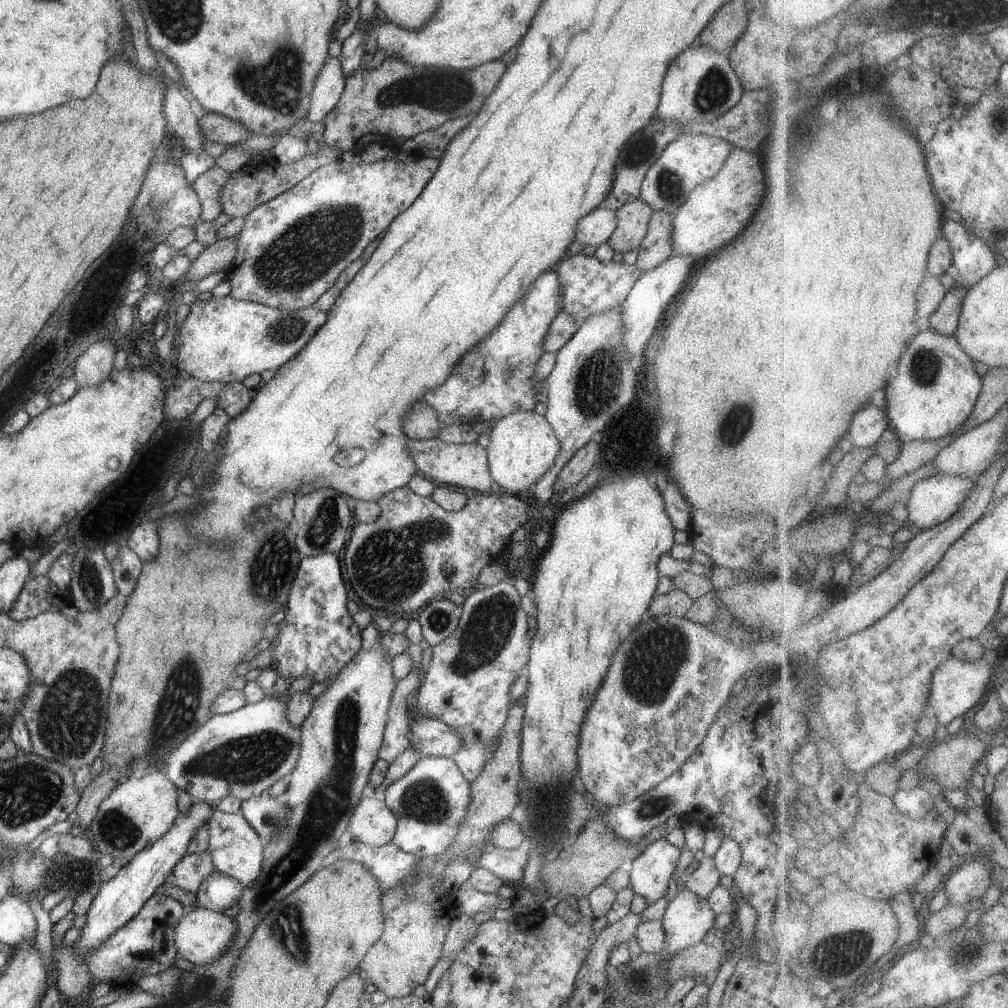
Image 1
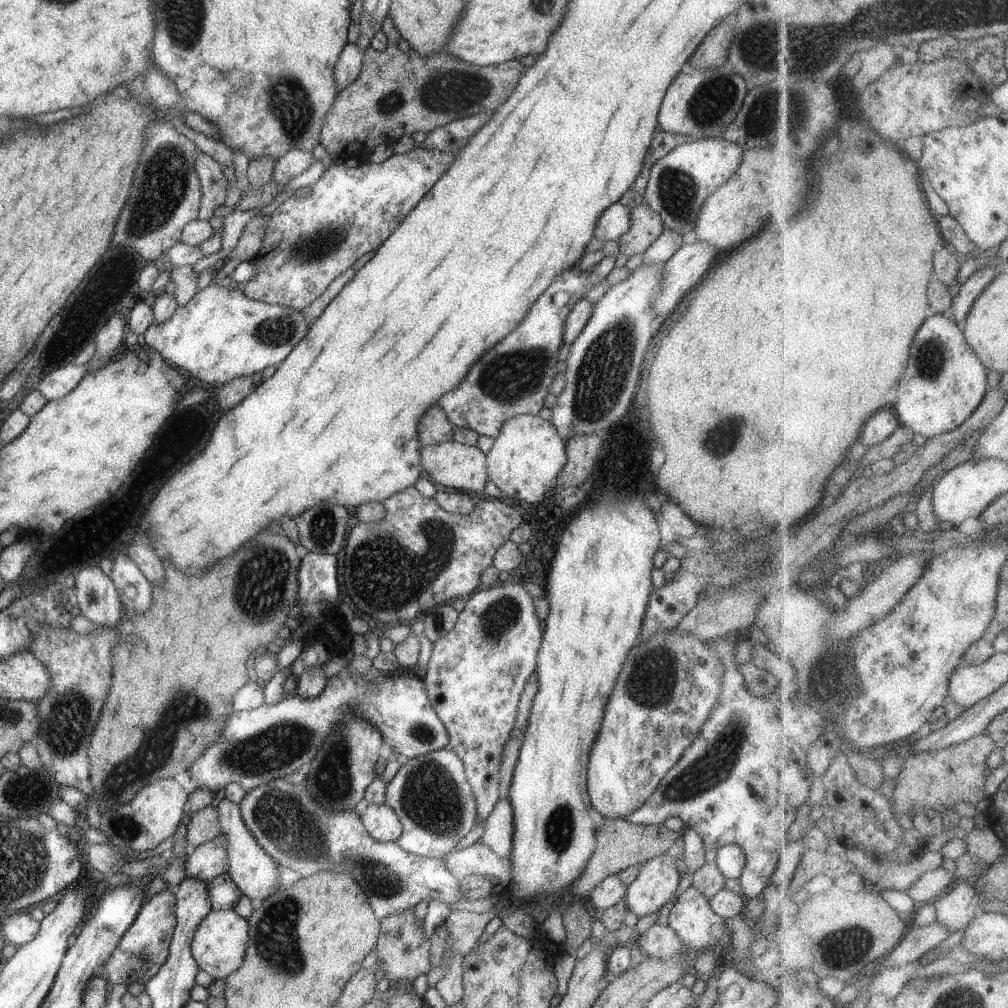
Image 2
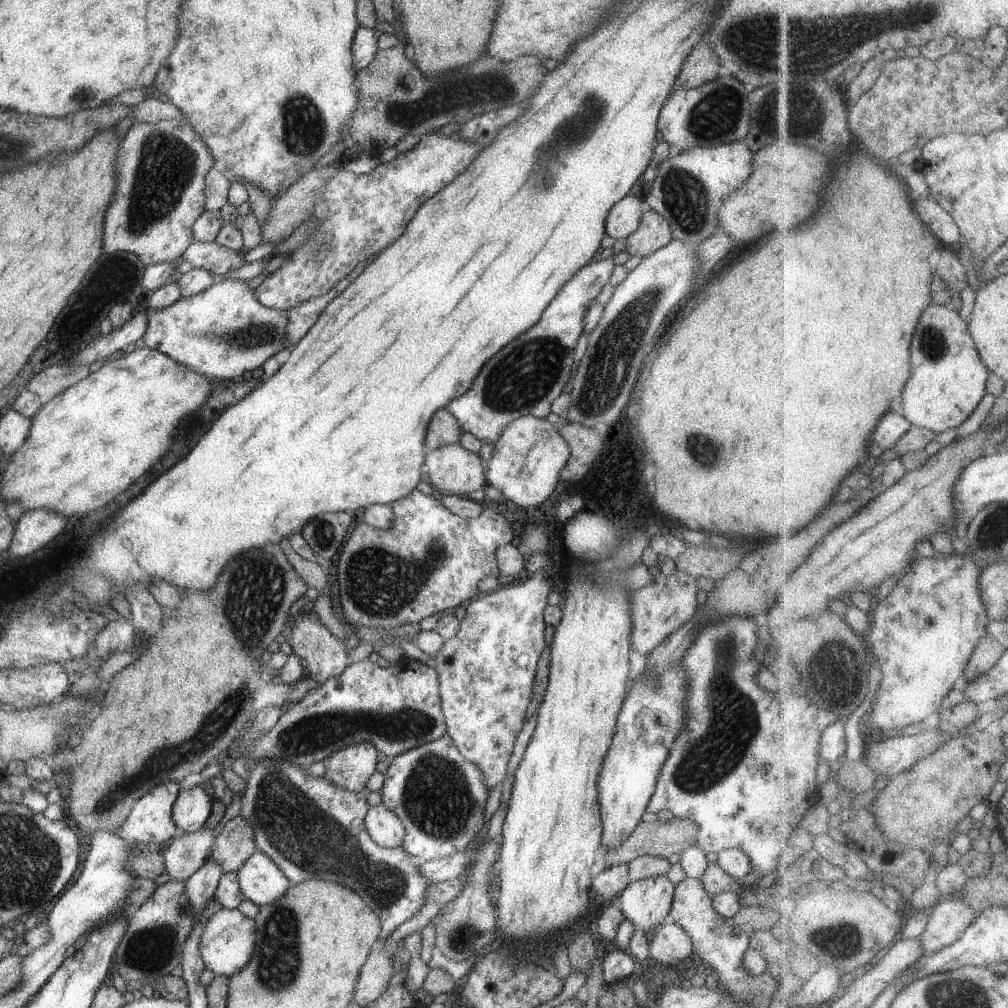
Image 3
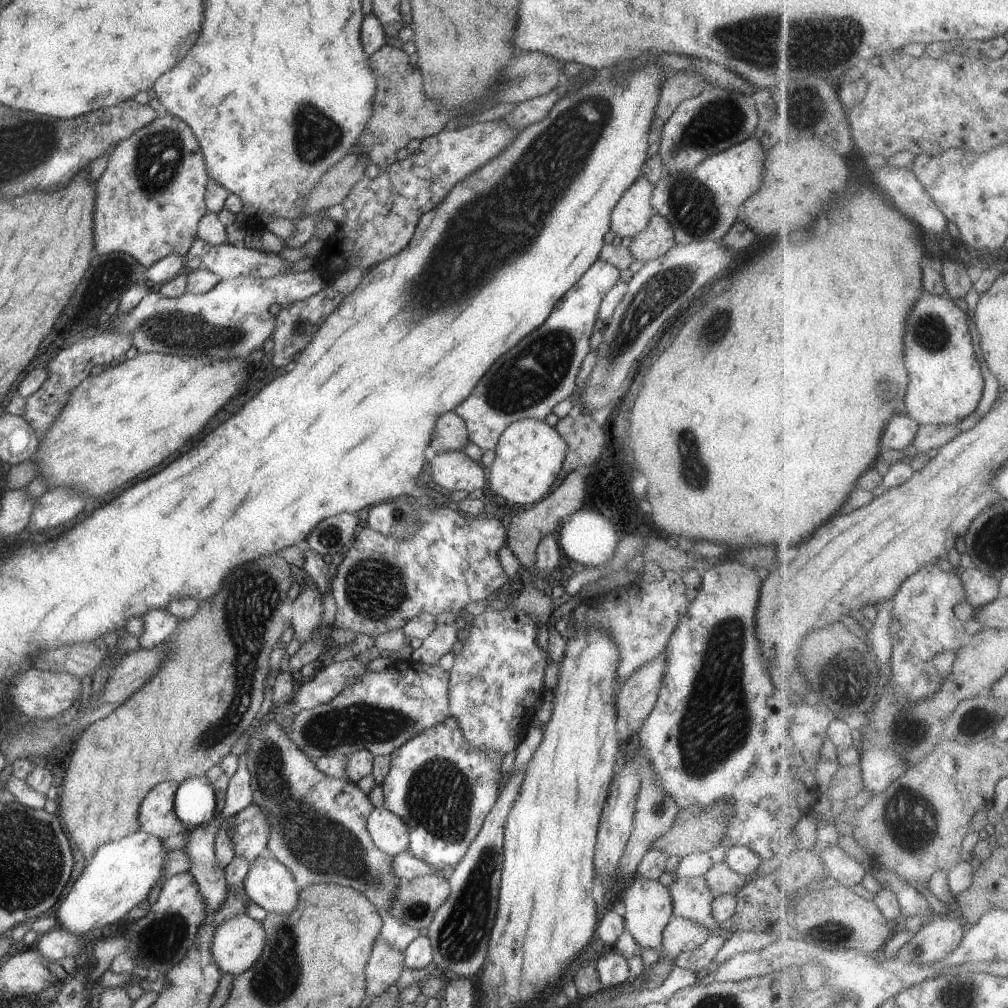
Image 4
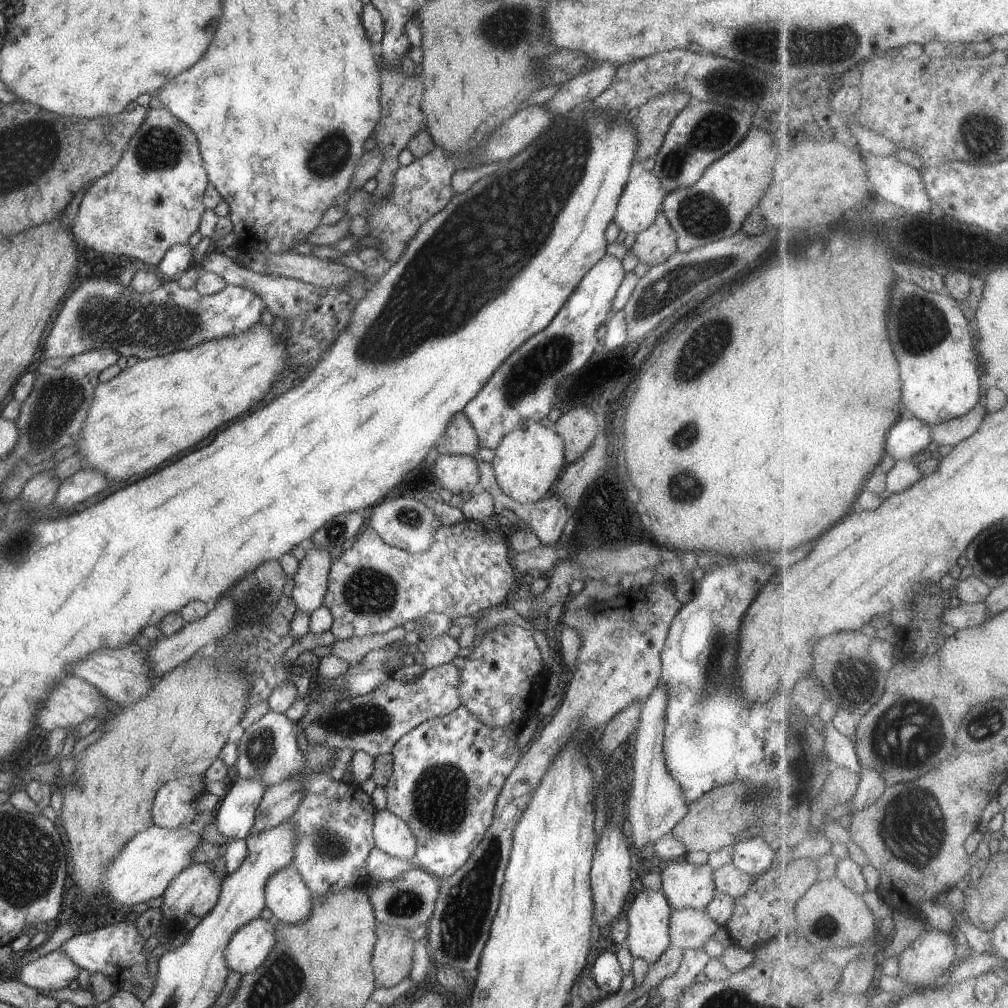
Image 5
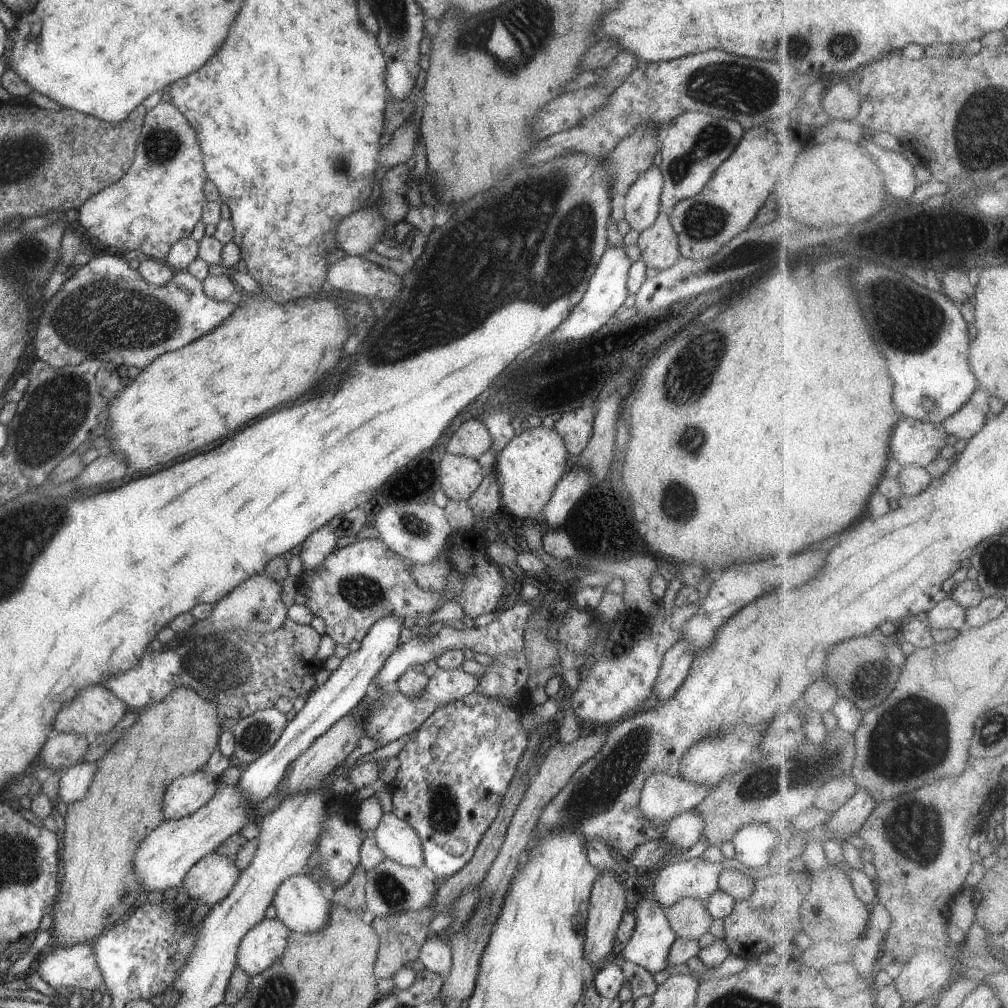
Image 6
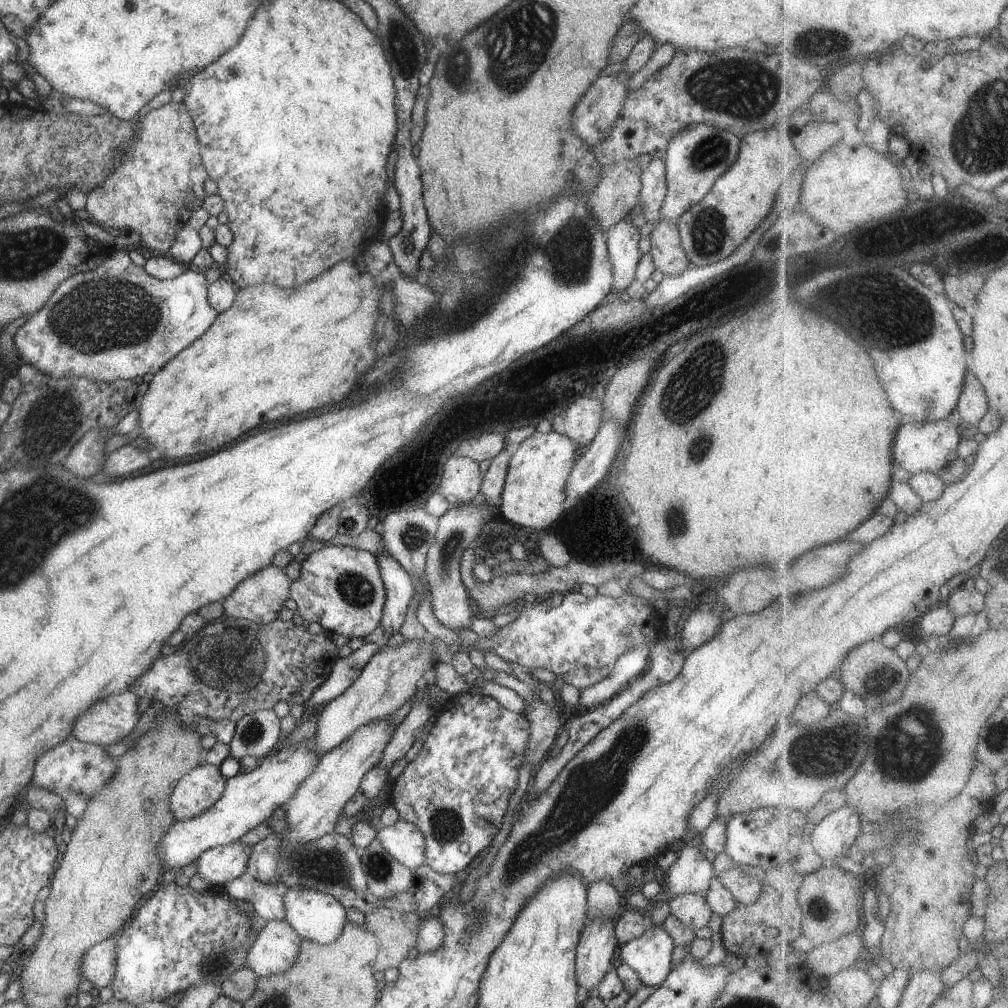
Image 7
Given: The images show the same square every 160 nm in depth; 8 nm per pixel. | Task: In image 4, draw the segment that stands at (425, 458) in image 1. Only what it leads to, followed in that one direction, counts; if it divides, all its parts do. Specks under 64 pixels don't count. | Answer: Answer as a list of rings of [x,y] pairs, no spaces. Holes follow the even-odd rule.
[[[463,452],[438,453],[431,464],[434,483],[449,493],[472,493],[488,487],[487,469]]]

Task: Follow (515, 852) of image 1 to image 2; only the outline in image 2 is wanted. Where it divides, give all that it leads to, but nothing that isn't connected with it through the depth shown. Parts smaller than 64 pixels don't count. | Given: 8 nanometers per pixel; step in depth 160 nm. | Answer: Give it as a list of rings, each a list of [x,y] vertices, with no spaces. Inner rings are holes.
[[[479,841],[445,858],[444,866],[459,880],[464,876],[484,876],[500,886],[512,880],[512,860],[495,854]]]

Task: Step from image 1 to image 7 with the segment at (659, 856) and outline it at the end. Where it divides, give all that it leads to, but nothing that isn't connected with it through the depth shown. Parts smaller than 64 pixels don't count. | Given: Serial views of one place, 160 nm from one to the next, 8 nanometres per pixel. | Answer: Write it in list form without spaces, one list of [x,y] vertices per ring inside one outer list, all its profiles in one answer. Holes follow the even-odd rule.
[[[650,925],[640,938],[621,946],[620,958],[646,987],[659,987],[671,971],[675,947],[673,938],[661,925]]]

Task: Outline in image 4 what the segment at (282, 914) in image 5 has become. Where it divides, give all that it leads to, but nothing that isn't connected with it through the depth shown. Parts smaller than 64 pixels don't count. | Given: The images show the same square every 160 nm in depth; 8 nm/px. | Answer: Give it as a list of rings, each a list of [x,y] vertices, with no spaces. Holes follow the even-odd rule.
[[[264,854],[251,863],[244,880],[244,894],[267,913],[288,914],[298,906],[299,886],[290,870]]]

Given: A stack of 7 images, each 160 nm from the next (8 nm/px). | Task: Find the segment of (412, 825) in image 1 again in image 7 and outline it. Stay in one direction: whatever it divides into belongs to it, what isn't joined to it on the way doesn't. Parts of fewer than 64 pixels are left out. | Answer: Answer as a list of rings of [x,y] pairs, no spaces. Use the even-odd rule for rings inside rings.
[[[466,691],[458,693],[457,695],[450,695],[448,699],[443,702],[439,712],[436,714],[434,725],[430,728],[426,741],[422,744],[422,749],[414,760],[409,762],[406,768],[392,780],[393,786],[390,790],[392,794],[390,794],[389,798],[389,803],[392,803],[392,806],[399,812],[400,820],[415,824],[424,833],[426,843],[425,862],[430,865],[430,868],[433,868],[440,874],[465,874],[490,848],[492,840],[494,836],[500,832],[502,821],[504,820],[504,816],[506,816],[506,812],[508,812],[508,806],[510,806],[508,802],[510,802],[512,794],[516,792],[516,787],[518,786],[518,771],[525,758],[528,739],[529,722],[524,714],[518,714],[517,712],[500,706],[500,703],[491,696]]]

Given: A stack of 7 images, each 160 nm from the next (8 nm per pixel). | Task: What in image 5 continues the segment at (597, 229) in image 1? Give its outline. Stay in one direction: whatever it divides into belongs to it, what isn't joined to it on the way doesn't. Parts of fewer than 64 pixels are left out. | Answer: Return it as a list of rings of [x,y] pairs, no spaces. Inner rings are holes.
[[[639,170],[625,184],[613,222],[625,233],[638,235],[656,221],[666,195],[652,171]]]

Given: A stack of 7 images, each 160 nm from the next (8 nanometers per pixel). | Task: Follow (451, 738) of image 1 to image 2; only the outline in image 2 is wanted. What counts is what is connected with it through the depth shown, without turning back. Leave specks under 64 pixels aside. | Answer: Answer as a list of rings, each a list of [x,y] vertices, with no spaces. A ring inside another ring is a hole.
[[[372,667],[368,674],[350,674],[344,671],[330,677],[324,692],[312,700],[298,695],[294,697],[285,695],[274,706],[262,704],[255,710],[233,711],[226,720],[222,736],[204,750],[204,754],[188,768],[188,772],[194,778],[198,788],[210,790],[212,794],[218,796],[221,796],[228,784],[234,782],[240,784],[246,792],[250,792],[262,784],[284,778],[299,770],[304,764],[312,762],[314,756],[318,754],[318,746],[334,732],[334,728],[340,724],[340,720],[344,720],[346,714],[354,714],[354,712],[356,716],[368,720],[372,726],[380,728],[385,751],[394,750],[401,757],[402,763],[430,752],[436,752],[436,750],[442,750],[442,748],[449,748],[450,736],[430,704],[423,680],[416,674],[410,673],[410,670],[401,669],[391,675],[380,673]]]

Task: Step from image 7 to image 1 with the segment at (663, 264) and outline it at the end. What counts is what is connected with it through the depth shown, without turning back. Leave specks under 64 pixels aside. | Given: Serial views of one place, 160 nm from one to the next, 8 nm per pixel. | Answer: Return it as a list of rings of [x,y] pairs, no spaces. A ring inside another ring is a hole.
[[[640,198],[615,210],[617,227],[607,240],[612,250],[624,254],[638,249],[648,232],[653,212],[653,208]]]

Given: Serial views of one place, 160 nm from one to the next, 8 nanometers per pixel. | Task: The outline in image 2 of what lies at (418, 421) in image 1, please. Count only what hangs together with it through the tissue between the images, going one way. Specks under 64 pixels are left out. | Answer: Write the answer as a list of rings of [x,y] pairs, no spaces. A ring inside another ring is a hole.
[[[430,406],[418,422],[418,440],[423,446],[449,442],[454,428],[440,406]]]

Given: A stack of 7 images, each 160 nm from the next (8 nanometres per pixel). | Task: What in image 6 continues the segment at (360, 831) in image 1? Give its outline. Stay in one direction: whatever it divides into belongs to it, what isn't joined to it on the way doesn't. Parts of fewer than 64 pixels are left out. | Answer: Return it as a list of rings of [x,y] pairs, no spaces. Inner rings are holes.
[[[393,813],[383,814],[373,835],[385,858],[401,866],[416,869],[420,869],[425,864],[418,834]]]

